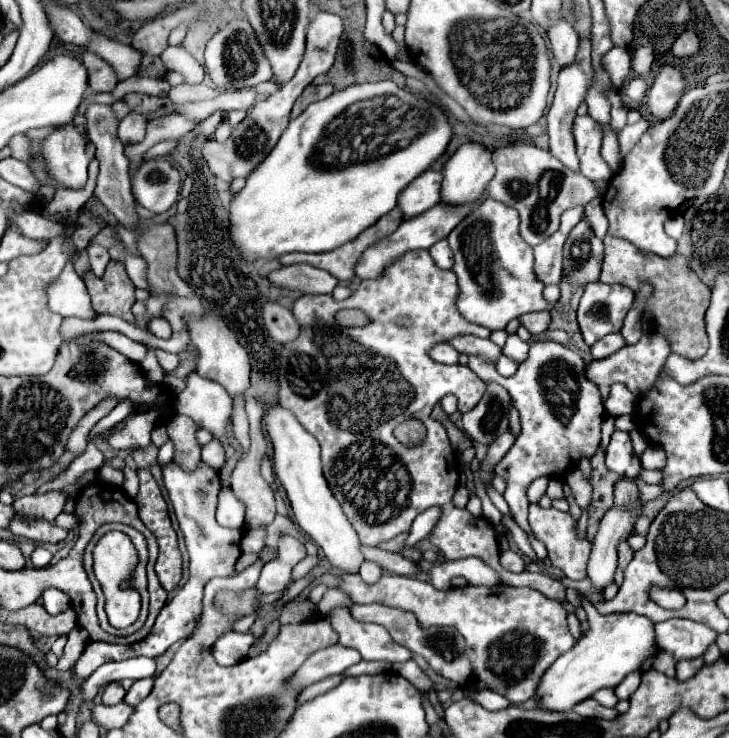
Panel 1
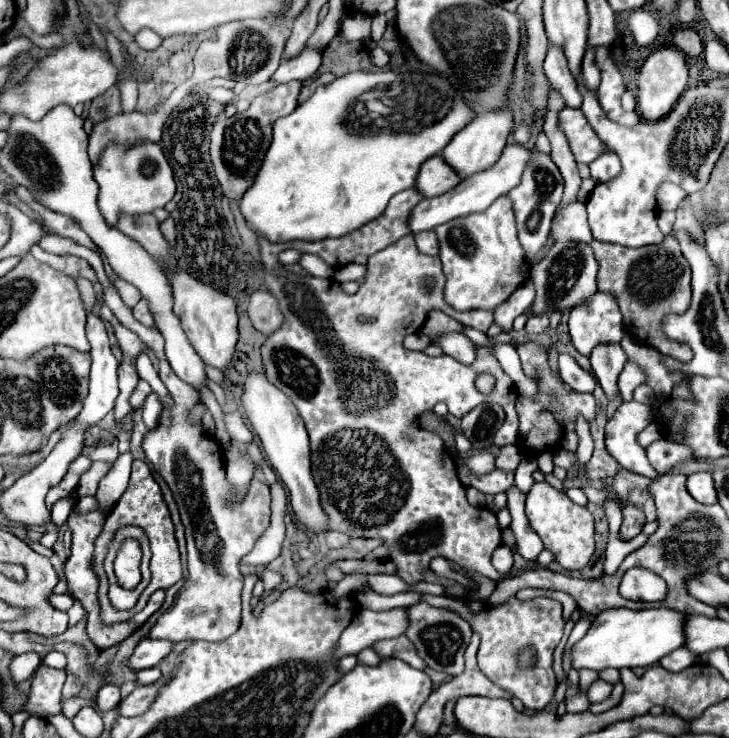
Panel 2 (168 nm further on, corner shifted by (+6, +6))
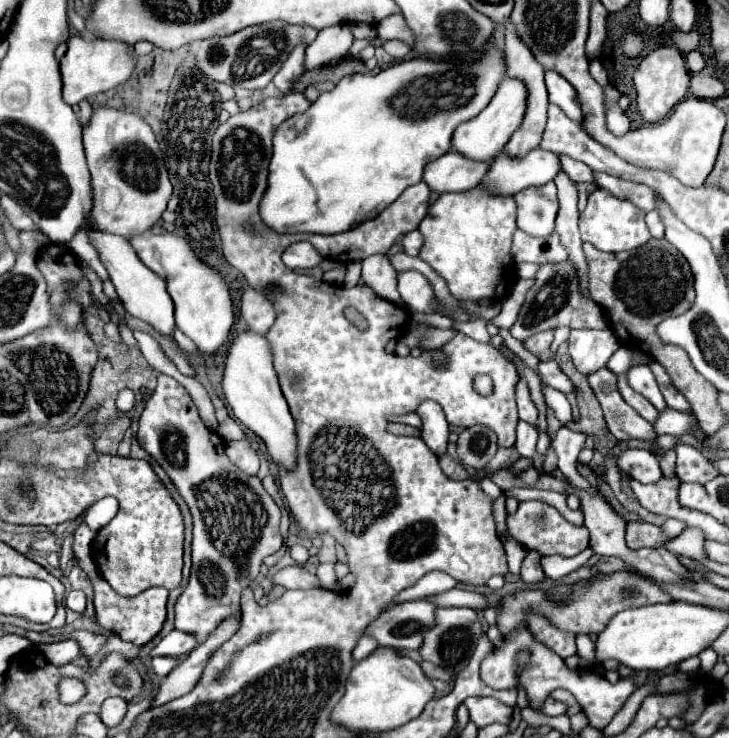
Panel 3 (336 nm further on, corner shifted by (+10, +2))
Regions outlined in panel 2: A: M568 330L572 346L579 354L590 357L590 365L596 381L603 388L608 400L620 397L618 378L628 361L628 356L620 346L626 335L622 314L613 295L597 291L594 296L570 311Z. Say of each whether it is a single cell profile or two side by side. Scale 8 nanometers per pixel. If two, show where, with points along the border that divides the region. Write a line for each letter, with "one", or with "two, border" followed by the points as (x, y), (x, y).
A: two, border (619, 343), (600, 344), (592, 351), (590, 357)

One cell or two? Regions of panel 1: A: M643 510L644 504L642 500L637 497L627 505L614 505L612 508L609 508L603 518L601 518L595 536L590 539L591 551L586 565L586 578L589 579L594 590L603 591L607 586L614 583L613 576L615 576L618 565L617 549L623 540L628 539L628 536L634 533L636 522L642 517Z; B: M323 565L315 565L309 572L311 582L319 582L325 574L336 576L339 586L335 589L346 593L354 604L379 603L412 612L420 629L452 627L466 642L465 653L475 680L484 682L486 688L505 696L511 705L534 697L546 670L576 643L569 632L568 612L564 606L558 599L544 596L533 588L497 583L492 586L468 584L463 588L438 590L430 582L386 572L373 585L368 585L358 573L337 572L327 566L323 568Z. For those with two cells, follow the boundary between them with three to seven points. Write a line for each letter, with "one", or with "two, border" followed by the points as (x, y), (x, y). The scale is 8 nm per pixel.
A: one
B: one

